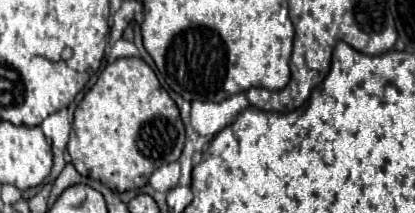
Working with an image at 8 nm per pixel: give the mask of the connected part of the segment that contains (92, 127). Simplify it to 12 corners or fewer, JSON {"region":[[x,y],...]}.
{"region":[[142,58],[76,106],[68,154],[112,192],[176,162],[184,126]]}

